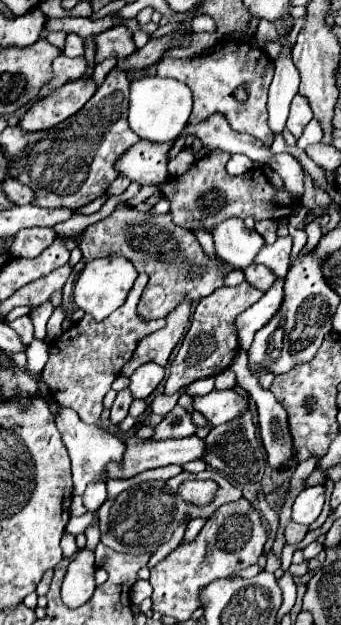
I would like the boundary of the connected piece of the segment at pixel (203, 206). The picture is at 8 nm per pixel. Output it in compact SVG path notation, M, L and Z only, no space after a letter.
M212 150L210 156L206 156L204 160L196 160L190 170L178 178L170 178L166 184L162 184L162 188L150 188L144 186L140 188L140 192L129 199L126 205L135 207L143 203L146 198L160 190L172 204L170 212L172 218L178 226L186 226L188 230L194 228L204 228L204 230L212 230L212 224L226 220L226 218L248 218L252 216L254 220L280 220L286 218L290 214L294 214L294 208L300 204L298 200L294 200L294 196L290 196L290 192L282 186L282 188L274 188L268 180L268 176L260 170L260 168L252 168L252 172L246 172L244 176L228 176L226 172L226 162L230 160L228 152L222 150Z

